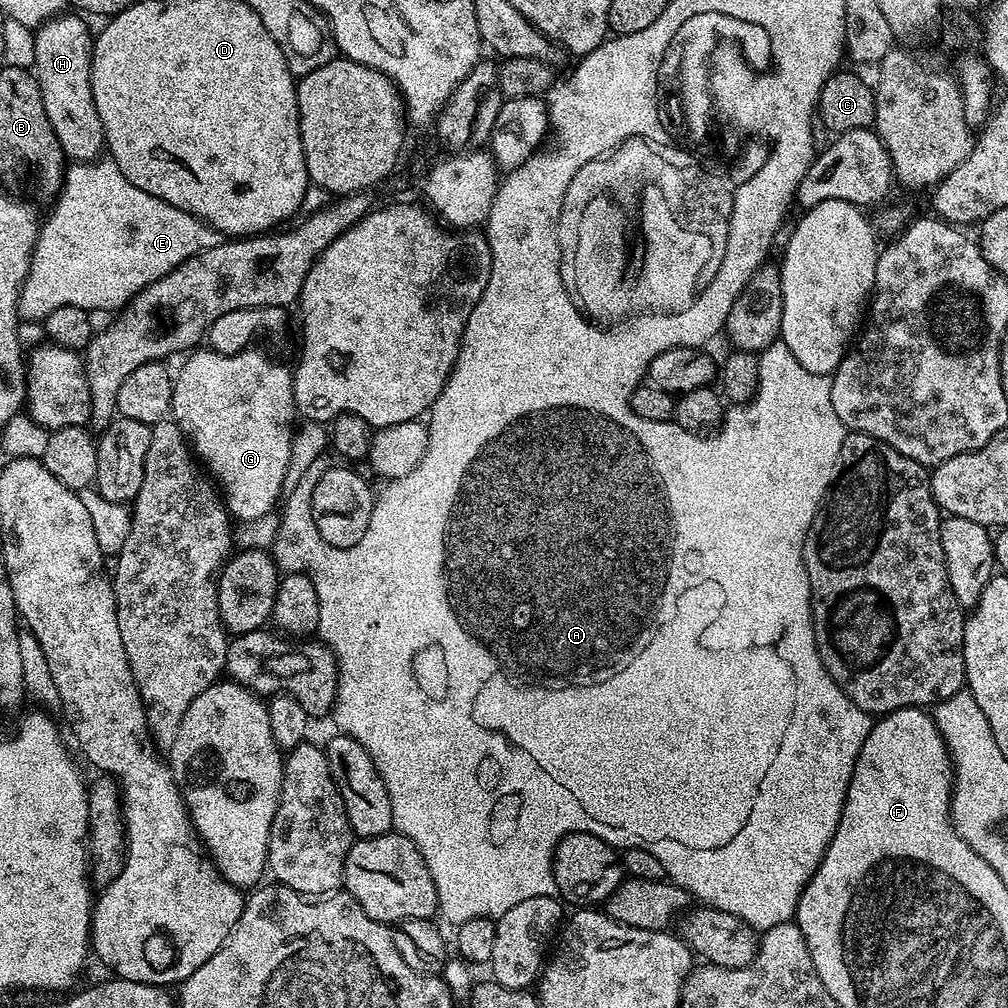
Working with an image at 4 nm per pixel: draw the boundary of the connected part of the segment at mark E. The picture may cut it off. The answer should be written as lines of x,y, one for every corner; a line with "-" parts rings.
101,158
91,162
69,163
64,170
63,187
66,189
66,192
68,188
68,204
58,205
49,214
48,221
43,221
40,235
37,236
36,245
32,251
30,270
20,286
20,297
18,298
16,311
21,321
36,320
36,322
43,322
50,315
51,311
58,310
58,306
78,306
82,310
89,312
89,314
96,314
99,308
123,309
124,305
136,293
141,292
146,286
150,286
150,282
158,282
158,278
170,274
170,270
174,270
182,262
186,262
190,258
194,258
198,254
218,246
222,242
221,233
214,231
205,220
191,216
186,210
178,210
178,206
170,206
170,202
166,202
154,194
146,194
146,190
138,190
138,186
134,186
134,182
130,182
130,178
126,178
126,174
122,174
122,170
118,170
118,166
110,158

